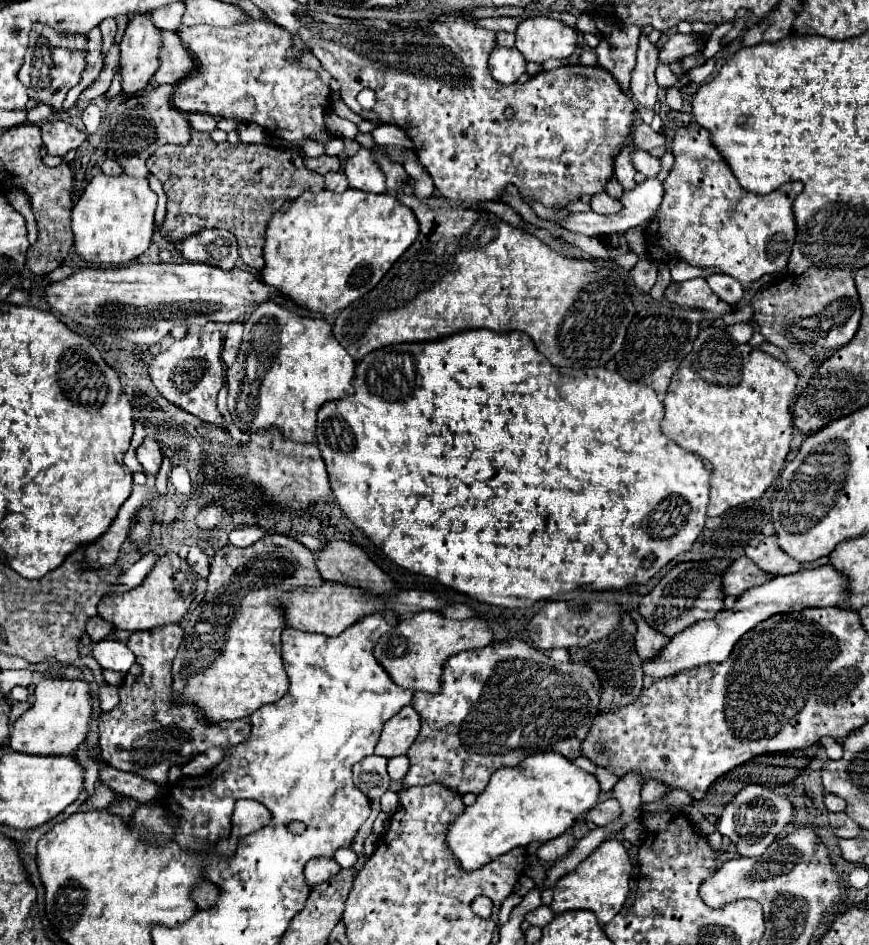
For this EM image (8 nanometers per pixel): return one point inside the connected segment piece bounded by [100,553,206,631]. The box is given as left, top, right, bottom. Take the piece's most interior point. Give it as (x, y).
(173, 586)

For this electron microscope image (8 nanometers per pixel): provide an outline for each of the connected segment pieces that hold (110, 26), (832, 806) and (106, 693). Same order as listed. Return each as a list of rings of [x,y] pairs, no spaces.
[[[106,19],[100,23],[100,31],[102,31],[102,47],[104,47],[104,53],[108,53],[108,49],[112,47],[114,43],[114,35],[116,35],[116,21],[114,19]]]
[[[832,793],[824,795],[824,803],[826,803],[826,807],[830,811],[844,811],[846,809],[846,801],[842,797],[838,797],[838,795],[832,795]]]
[[[106,685],[106,687],[100,687],[98,691],[98,701],[100,701],[100,711],[102,713],[108,713],[112,711],[116,705],[118,705],[118,689],[112,687],[112,685]]]

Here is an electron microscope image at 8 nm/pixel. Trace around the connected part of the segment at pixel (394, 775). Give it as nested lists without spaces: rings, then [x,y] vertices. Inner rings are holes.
[[[406,755],[388,759],[388,775],[390,775],[390,779],[392,781],[402,781],[402,777],[408,771],[408,767],[410,767],[410,759]]]

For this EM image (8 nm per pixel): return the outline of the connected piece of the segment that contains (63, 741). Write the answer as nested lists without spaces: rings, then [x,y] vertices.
[[[44,675],[34,689],[34,699],[34,705],[14,723],[10,733],[10,747],[30,755],[74,753],[78,745],[86,741],[94,715],[94,695],[88,693],[88,681]]]

